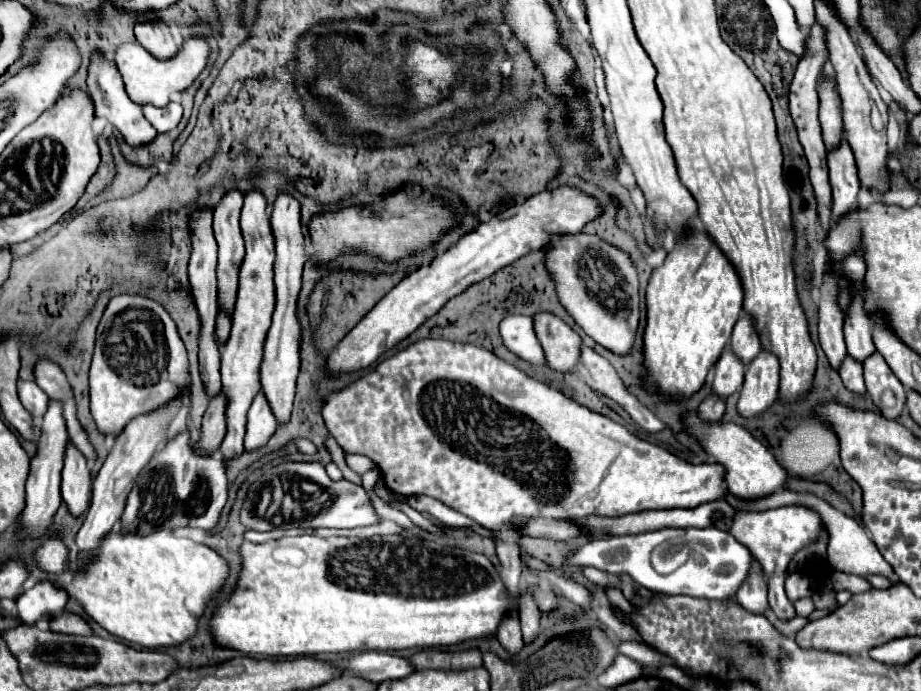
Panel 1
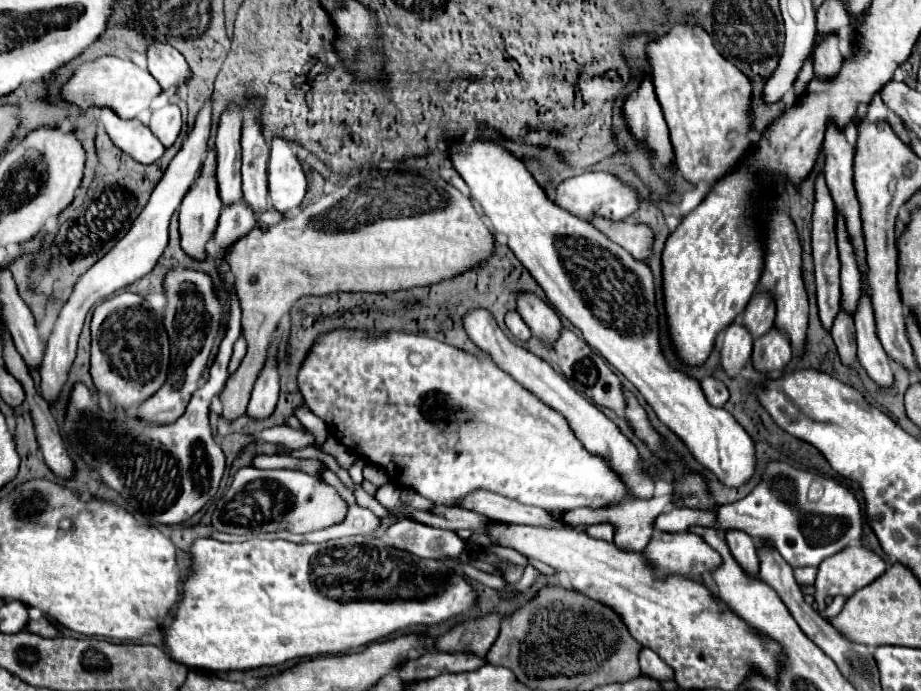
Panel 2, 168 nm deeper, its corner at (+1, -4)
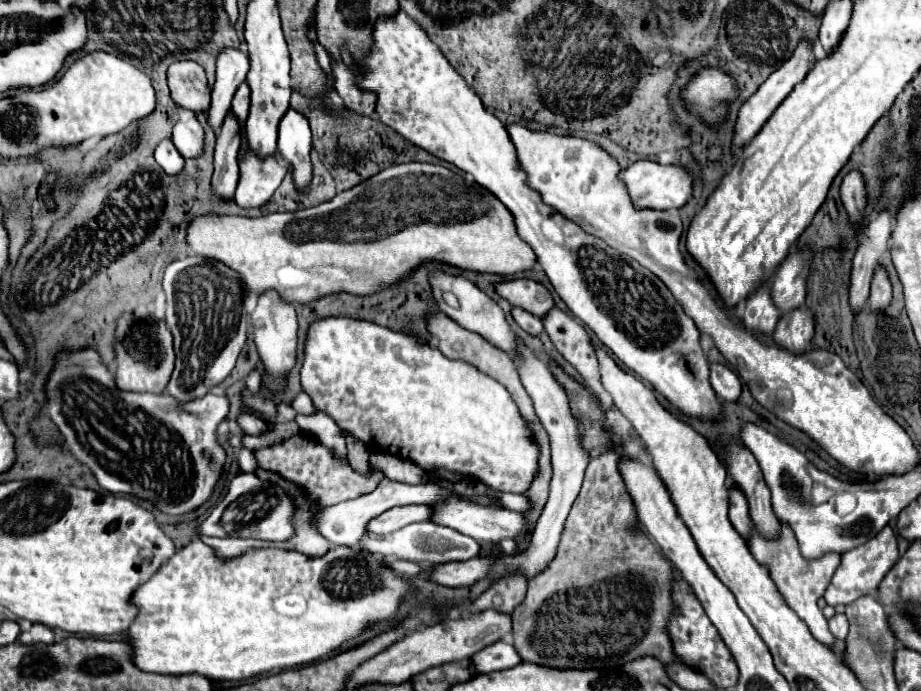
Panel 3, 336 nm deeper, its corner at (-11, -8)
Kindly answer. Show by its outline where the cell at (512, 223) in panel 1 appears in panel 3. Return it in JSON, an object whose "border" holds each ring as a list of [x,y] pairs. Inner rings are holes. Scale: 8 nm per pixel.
{"border":[[[636,161],[632,167],[624,169],[620,173],[620,179],[624,179],[630,197],[636,207],[654,207],[654,209],[672,209],[672,207],[684,207],[688,199],[692,197],[692,185],[694,177],[686,167],[680,165],[660,165],[654,161]]]}

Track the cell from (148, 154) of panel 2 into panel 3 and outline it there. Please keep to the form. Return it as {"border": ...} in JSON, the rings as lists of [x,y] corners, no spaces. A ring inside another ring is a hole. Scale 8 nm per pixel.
{"border":[[[166,139],[166,141],[162,141],[158,145],[158,149],[156,149],[156,161],[158,161],[158,165],[168,175],[176,175],[184,167],[184,157],[176,151],[176,147],[174,147],[174,143],[170,139]]]}

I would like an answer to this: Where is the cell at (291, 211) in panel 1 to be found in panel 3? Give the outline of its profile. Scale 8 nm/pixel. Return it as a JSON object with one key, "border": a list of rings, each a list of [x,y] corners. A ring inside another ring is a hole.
{"border":[[[288,109],[284,113],[284,119],[280,119],[278,127],[278,151],[294,169],[294,181],[300,191],[308,189],[312,177],[310,149],[312,143],[310,143],[308,119],[302,113]]]}

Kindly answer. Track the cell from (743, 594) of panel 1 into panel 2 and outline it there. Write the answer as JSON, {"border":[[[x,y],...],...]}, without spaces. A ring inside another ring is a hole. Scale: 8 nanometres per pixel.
{"border":[[[728,531],[726,543],[728,543],[732,557],[740,563],[740,567],[748,575],[758,575],[760,559],[758,559],[758,551],[756,551],[756,541],[750,535],[744,535],[742,531]]]}

